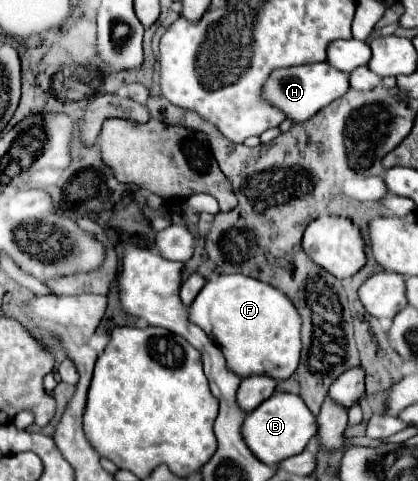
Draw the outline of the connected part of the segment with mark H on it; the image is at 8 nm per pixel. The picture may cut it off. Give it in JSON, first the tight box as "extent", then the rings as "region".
{"extent":[262,63,348,123],"region":[[[310,63],[310,65],[296,65],[286,69],[274,69],[266,83],[262,85],[262,99],[282,111],[286,119],[292,119],[294,123],[304,123],[310,117],[318,113],[318,109],[324,109],[332,101],[340,99],[348,91],[348,75],[338,73],[338,69],[330,67],[328,63]]]}

